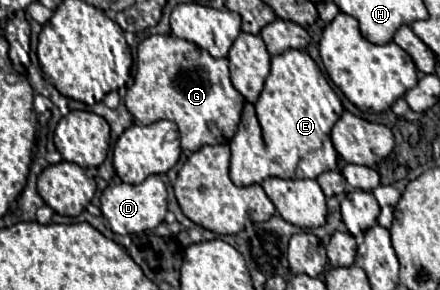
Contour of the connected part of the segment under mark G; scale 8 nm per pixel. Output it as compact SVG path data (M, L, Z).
M151 35L139 45L137 75L127 89L125 105L141 125L163 119L173 121L179 127L181 147L195 153L203 145L219 145L233 139L245 99L231 85L227 59L213 59L207 51L173 35Z

